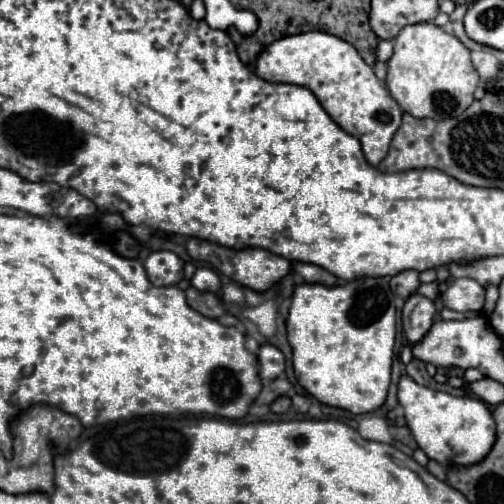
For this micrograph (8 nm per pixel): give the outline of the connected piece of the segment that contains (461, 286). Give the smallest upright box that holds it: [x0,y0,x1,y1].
[440,278,484,312]

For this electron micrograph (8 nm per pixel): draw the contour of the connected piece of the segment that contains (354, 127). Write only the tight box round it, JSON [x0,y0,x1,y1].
[254,30,402,166]

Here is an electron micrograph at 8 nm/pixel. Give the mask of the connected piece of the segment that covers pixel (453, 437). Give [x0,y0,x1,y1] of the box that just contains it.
[398,376,496,466]

